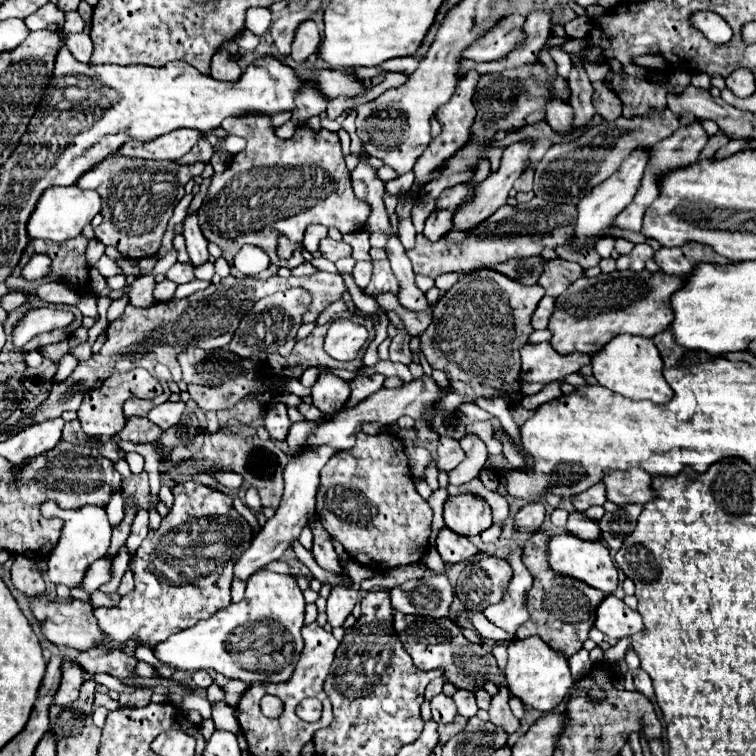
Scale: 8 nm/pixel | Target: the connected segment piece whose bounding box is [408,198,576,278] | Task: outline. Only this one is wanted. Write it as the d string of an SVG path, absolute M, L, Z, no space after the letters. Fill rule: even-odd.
M532 198L530 202L518 204L514 208L502 206L472 232L452 230L448 236L444 236L444 240L438 240L436 244L432 244L424 234L418 234L416 246L408 250L408 258L412 260L416 274L436 278L444 272L464 274L510 258L526 260L530 256L540 256L544 248L554 250L558 246L572 246L574 236L576 236L576 204Z

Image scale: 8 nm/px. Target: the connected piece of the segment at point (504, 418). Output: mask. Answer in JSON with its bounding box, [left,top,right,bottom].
[476,398,520,445]

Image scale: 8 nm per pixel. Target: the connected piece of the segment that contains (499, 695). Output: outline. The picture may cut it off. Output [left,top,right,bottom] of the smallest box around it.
[488,684,520,734]

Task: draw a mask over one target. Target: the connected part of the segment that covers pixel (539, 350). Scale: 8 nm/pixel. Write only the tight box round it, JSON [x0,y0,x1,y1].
[522,342,590,384]

